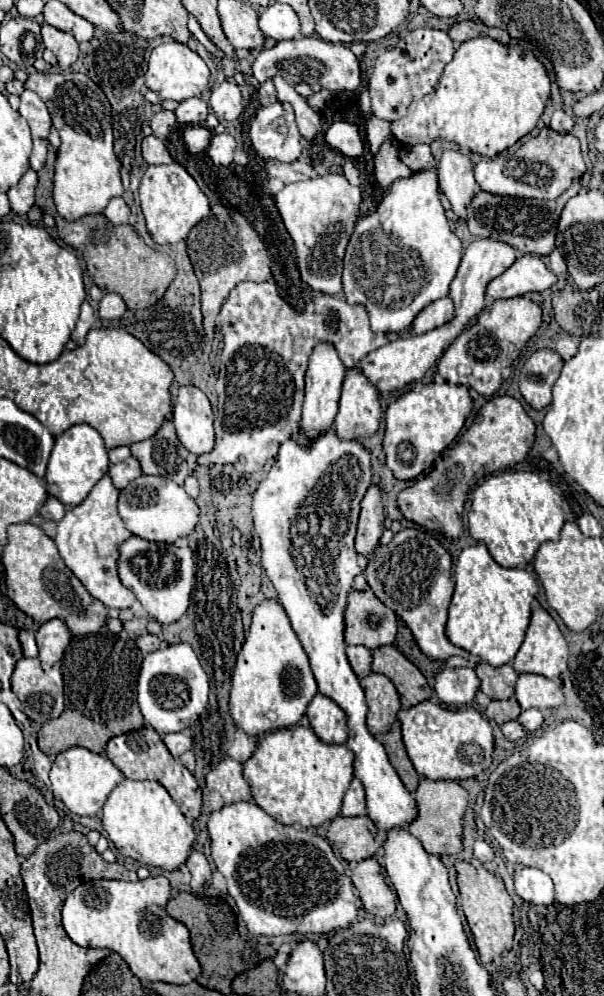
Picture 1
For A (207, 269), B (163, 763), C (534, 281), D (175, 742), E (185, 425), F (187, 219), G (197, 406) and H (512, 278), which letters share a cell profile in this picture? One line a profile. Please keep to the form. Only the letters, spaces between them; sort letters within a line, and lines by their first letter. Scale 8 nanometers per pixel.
A
B
C H
D
E G
F

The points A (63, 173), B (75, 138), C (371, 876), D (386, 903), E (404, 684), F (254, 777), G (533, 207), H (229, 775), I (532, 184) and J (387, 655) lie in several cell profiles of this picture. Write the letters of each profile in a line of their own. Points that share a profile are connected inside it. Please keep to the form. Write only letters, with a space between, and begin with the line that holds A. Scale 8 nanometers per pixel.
A B
C D
E J
F
G
H
I

